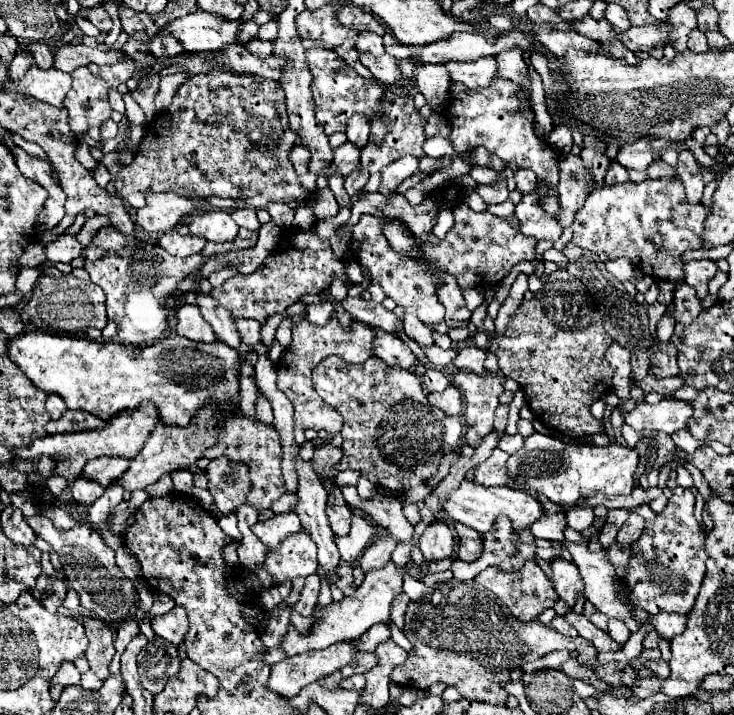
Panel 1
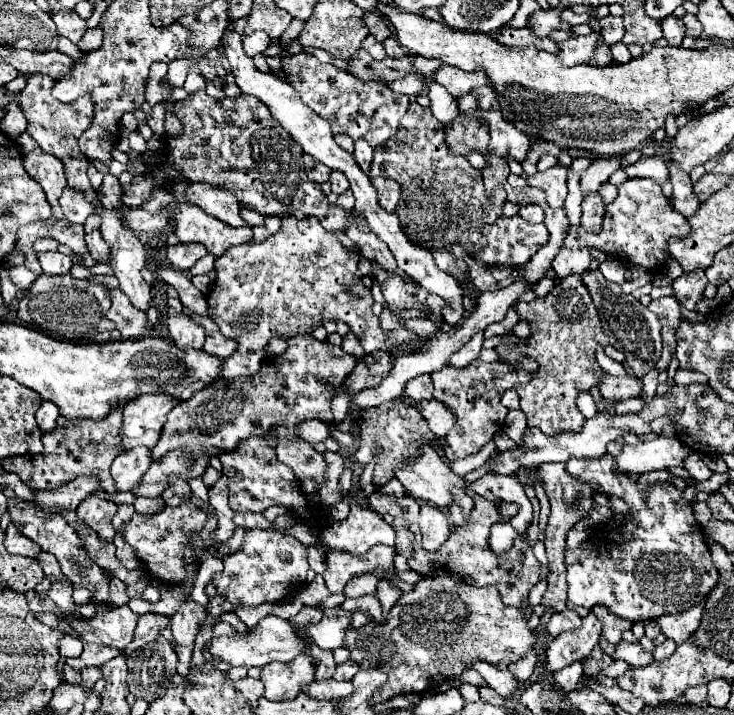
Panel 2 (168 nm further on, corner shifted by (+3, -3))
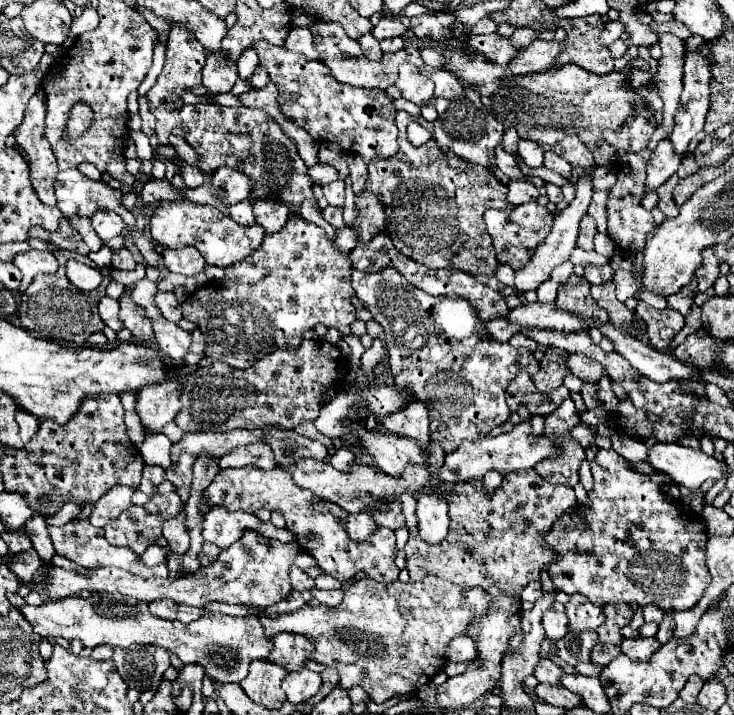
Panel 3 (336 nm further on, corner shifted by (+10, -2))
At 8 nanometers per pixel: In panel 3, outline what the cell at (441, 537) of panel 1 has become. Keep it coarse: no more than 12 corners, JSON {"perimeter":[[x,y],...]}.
{"perimeter":[[418,496],[418,534],[438,544],[448,532],[448,504]]}

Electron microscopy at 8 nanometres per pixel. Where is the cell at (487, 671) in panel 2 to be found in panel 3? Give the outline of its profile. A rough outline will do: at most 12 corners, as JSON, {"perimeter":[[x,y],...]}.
{"perimeter":[[468,636],[450,642],[446,658],[468,662],[476,658],[476,644]]}

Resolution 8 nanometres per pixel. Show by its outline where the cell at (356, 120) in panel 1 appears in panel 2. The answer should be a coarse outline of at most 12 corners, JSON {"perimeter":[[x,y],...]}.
{"perimeter":[[365,139],[355,141],[357,165],[369,175],[373,147]]}

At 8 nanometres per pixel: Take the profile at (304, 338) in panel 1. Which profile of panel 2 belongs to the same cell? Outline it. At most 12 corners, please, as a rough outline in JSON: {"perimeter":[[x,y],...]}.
{"perimeter":[[311,335],[167,417],[167,451],[331,421],[355,357]]}

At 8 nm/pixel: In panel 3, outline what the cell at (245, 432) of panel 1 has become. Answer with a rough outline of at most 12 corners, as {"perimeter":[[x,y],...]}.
{"perimeter":[[224,468],[202,498],[254,514],[278,510],[318,566],[398,578],[396,540],[346,536],[346,512],[292,482],[286,468]]}

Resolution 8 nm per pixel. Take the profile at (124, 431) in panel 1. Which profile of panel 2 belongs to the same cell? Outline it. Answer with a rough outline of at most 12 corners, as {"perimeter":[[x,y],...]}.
{"perimeter":[[141,395],[123,407],[121,447],[157,445],[179,401]]}

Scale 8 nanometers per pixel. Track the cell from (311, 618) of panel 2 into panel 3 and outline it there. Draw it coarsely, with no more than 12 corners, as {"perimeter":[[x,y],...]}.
{"perimeter":[[292,632],[272,640],[268,660],[298,672],[310,662],[312,640]]}

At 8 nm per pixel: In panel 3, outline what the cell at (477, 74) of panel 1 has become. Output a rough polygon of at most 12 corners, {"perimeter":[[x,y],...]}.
{"perimeter":[[422,66],[436,84],[436,96],[454,98],[464,92],[458,78],[444,68]]}

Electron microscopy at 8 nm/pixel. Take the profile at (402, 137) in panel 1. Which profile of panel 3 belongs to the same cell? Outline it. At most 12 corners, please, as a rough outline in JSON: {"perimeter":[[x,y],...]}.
{"perimeter":[[434,138],[372,162],[386,232],[428,268],[494,272],[482,214],[506,198],[486,168],[450,166]]}

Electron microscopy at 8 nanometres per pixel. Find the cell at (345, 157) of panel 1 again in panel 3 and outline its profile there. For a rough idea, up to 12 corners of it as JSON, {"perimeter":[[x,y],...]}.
{"perimeter":[[334,180],[322,186],[328,204],[344,204],[344,182]]}

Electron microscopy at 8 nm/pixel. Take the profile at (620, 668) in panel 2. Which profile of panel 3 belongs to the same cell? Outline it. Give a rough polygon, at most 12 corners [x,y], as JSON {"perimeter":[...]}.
{"perimeter":[[578,662],[578,674],[598,678],[602,666],[594,662]]}

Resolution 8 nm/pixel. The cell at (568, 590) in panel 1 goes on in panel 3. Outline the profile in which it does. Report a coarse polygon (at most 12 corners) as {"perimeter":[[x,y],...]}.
{"perimeter":[[614,450],[550,546],[556,590],[692,608],[702,518]]}

